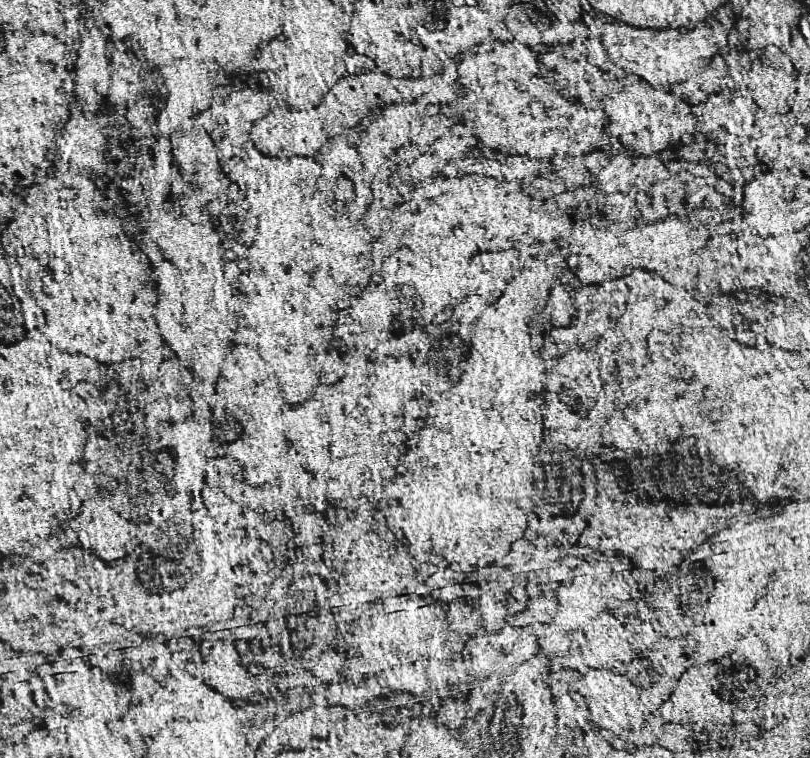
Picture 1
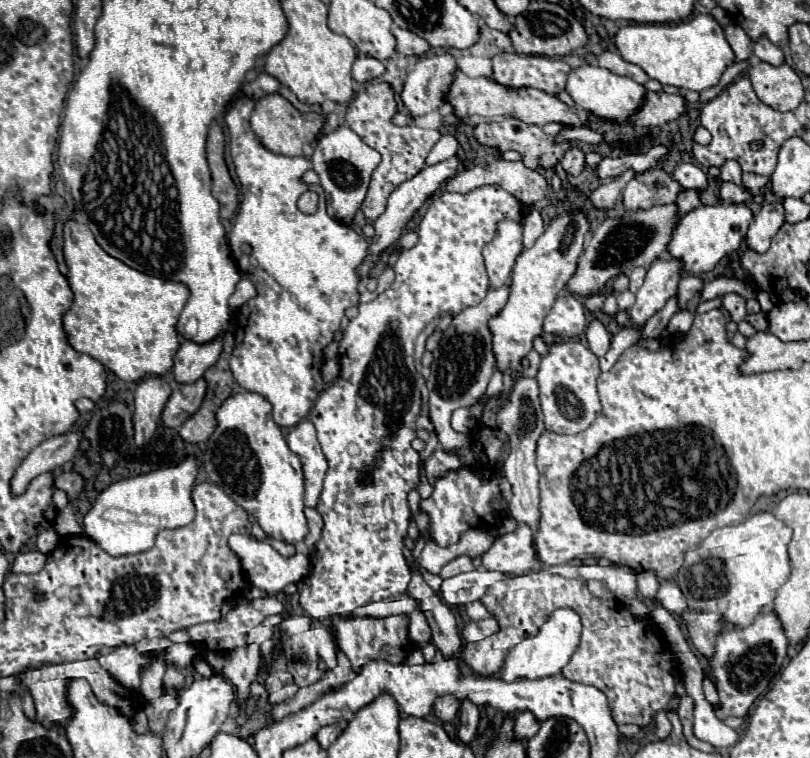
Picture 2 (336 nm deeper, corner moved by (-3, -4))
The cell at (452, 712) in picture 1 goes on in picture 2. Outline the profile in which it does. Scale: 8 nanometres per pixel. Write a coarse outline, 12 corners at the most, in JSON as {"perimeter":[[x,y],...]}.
{"perimeter":[[440,696],[434,712],[442,722],[450,722],[460,708],[456,696]]}

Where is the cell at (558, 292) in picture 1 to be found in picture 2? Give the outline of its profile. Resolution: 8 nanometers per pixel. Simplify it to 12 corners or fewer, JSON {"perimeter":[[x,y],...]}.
{"perimeter":[[558,296],[544,318],[544,332],[566,338],[586,328],[584,306]]}

